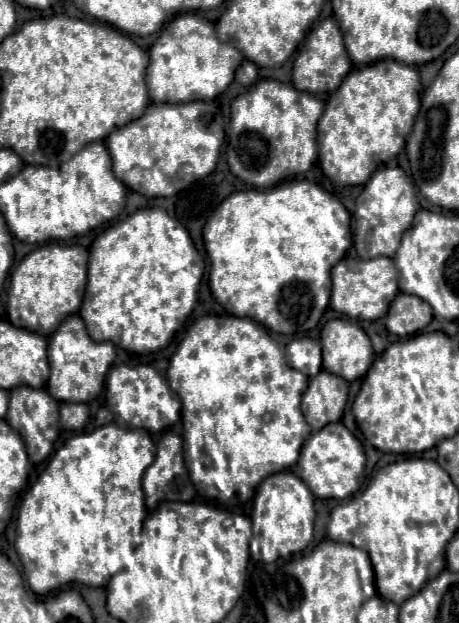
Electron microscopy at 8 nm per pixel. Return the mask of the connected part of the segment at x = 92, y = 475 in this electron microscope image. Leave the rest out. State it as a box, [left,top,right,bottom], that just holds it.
[16,423,156,595]

